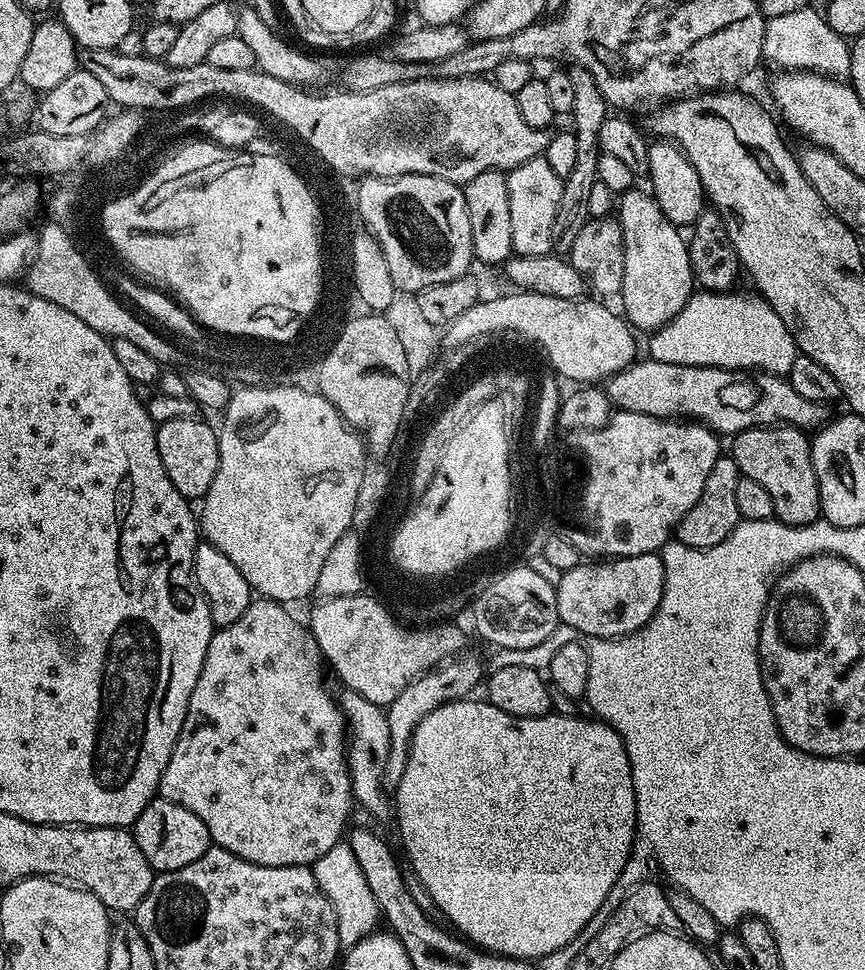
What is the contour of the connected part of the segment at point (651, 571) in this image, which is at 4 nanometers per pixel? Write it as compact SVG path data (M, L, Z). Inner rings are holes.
M654 552L622 556L607 562L581 562L577 568L560 573L556 601L560 624L581 637L615 638L636 632L658 610L664 589L664 567ZM592 563L592 564L588 564Z

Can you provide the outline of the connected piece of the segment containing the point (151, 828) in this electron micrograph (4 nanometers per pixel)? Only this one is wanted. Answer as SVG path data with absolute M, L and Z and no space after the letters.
M153 798L142 810L136 823L130 828L132 837L136 839L138 850L146 858L153 873L182 870L182 866L190 866L190 862L198 862L202 854L212 844L212 836L206 830L206 822L198 818L186 806L175 804L163 798Z

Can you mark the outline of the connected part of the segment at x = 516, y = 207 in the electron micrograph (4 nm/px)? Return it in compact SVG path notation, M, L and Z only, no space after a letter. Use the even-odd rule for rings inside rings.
M535 156L525 164L518 165L507 173L510 194L510 227L514 233L512 250L517 256L546 256L553 251L552 231L554 214L558 214L558 202L562 198L562 179L550 168L544 156Z

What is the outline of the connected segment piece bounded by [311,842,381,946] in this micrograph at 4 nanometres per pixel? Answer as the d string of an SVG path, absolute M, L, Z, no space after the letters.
M341 842L326 850L326 854L322 854L322 858L318 858L316 863L311 865L311 870L316 875L322 894L326 894L330 906L334 906L341 945L357 944L362 938L377 931L376 920L381 919L380 907L370 886L366 883L366 874L362 874L362 866L358 866L354 850L350 850L347 842Z

